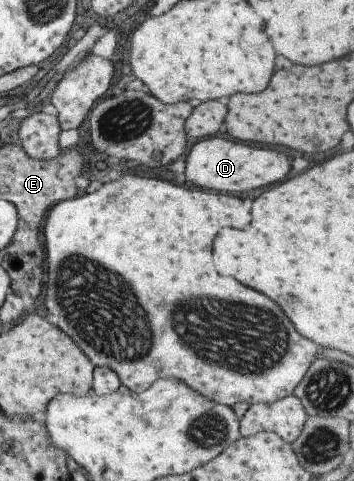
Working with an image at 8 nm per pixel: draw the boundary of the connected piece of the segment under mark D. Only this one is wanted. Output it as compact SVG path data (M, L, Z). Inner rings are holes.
M207 136L191 146L184 162L185 178L191 184L225 194L243 194L285 180L291 158L275 148L259 148L243 142Z

